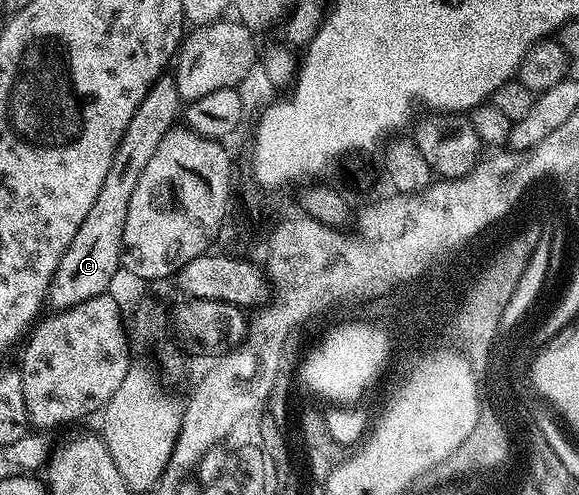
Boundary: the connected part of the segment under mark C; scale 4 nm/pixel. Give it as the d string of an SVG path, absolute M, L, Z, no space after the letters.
M161 75L150 87L146 99L134 111L134 119L130 119L130 127L126 127L126 135L118 143L114 151L114 159L110 163L110 171L106 171L106 180L98 191L98 199L90 209L90 215L82 221L78 235L70 241L48 289L48 301L53 310L69 309L78 303L86 303L86 299L94 299L98 295L109 292L113 287L112 280L116 272L121 272L120 256L122 255L122 231L126 231L126 211L130 211L130 199L134 196L134 187L138 187L138 178L146 171L146 163L158 151L158 143L166 139L166 135L177 124L182 113L182 102L178 95L176 78L172 75Z

